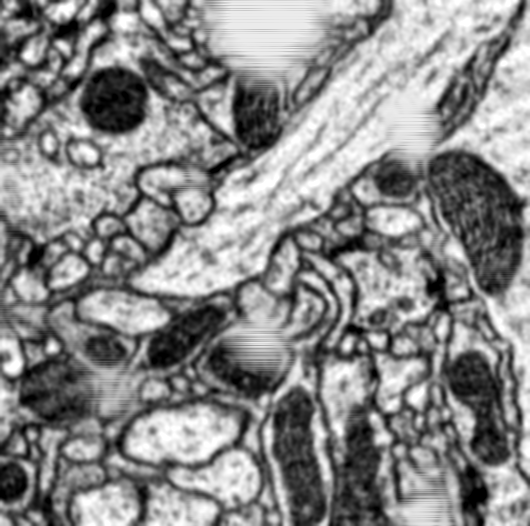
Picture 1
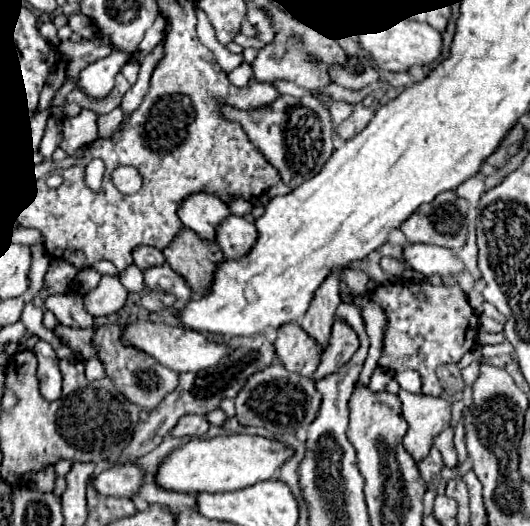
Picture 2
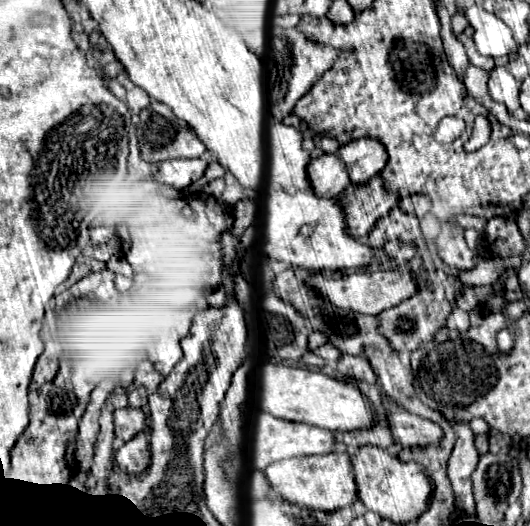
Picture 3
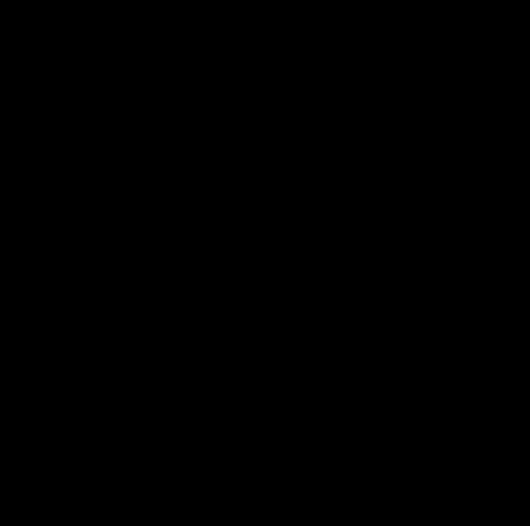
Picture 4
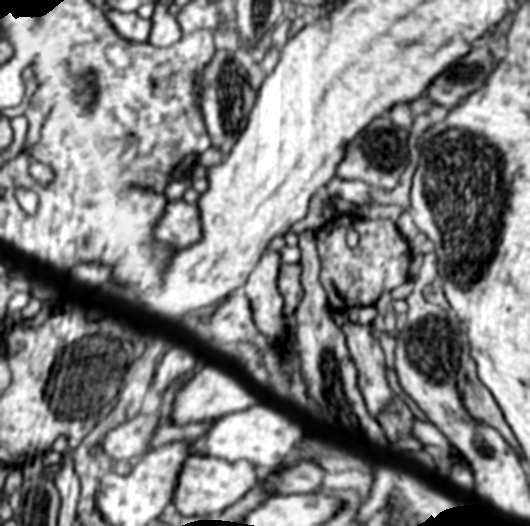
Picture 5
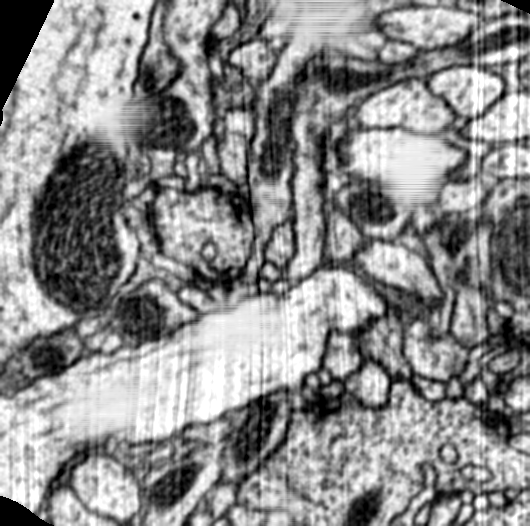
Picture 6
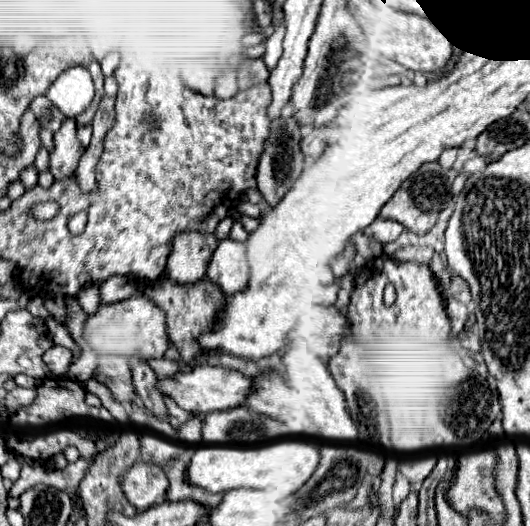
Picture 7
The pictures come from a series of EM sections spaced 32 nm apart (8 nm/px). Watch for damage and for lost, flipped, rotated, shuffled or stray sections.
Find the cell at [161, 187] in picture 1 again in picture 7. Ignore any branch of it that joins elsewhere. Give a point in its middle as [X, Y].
[188, 257]

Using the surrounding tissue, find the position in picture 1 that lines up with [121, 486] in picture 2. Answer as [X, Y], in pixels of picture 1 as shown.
[93, 452]

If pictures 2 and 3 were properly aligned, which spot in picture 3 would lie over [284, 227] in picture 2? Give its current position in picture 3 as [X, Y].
[281, 157]

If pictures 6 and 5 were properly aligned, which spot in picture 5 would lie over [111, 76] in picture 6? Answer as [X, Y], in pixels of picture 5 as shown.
[497, 358]

